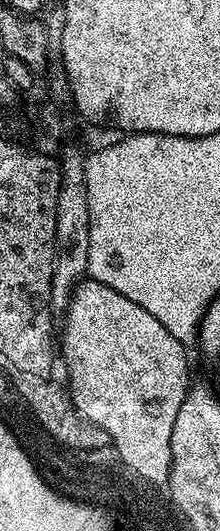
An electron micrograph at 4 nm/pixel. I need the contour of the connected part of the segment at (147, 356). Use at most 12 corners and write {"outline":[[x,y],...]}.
{"outline":[[92,278],[59,356],[77,413],[154,486],[191,387],[186,345]]}

